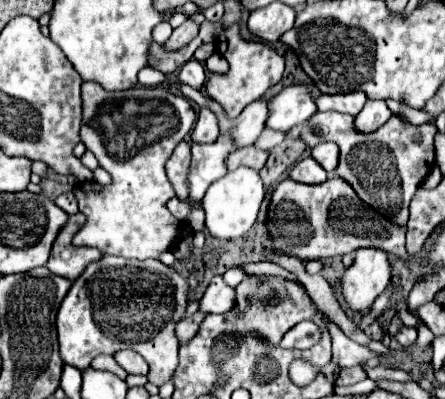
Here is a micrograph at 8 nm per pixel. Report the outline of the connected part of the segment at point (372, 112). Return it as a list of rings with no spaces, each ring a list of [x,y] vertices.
[[[368,100],[364,104],[364,108],[362,108],[362,112],[356,116],[356,130],[360,130],[360,132],[372,132],[372,130],[380,128],[390,116],[392,116],[392,112],[386,106],[386,102]]]

